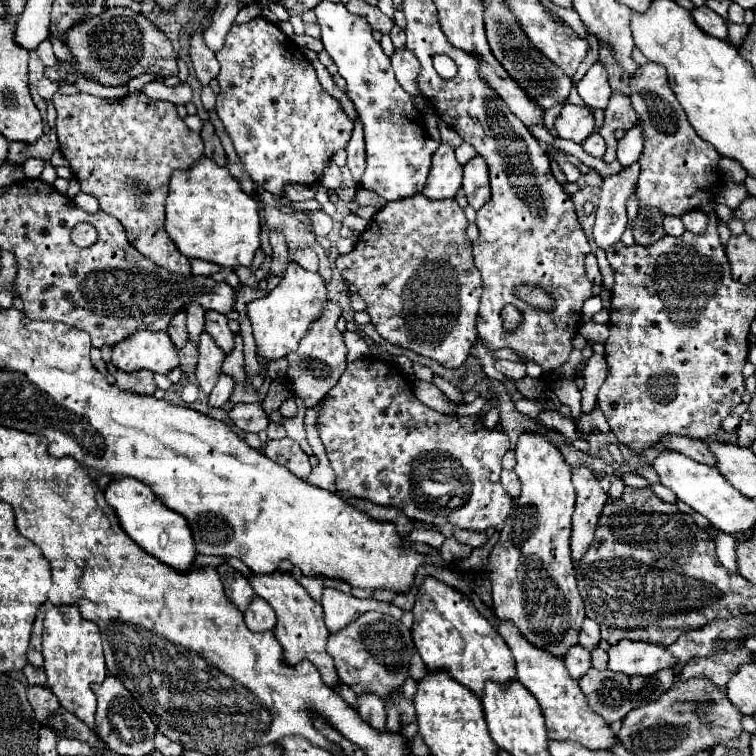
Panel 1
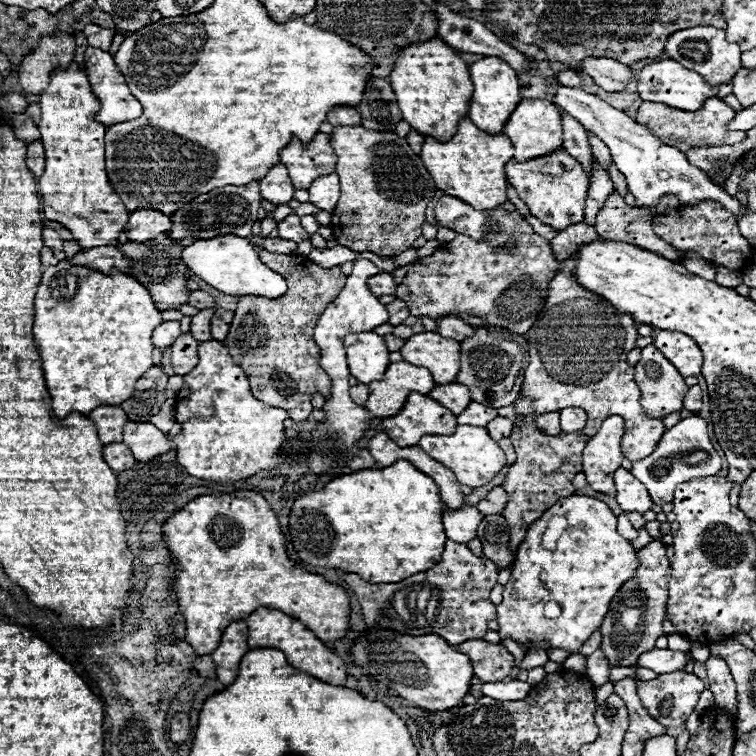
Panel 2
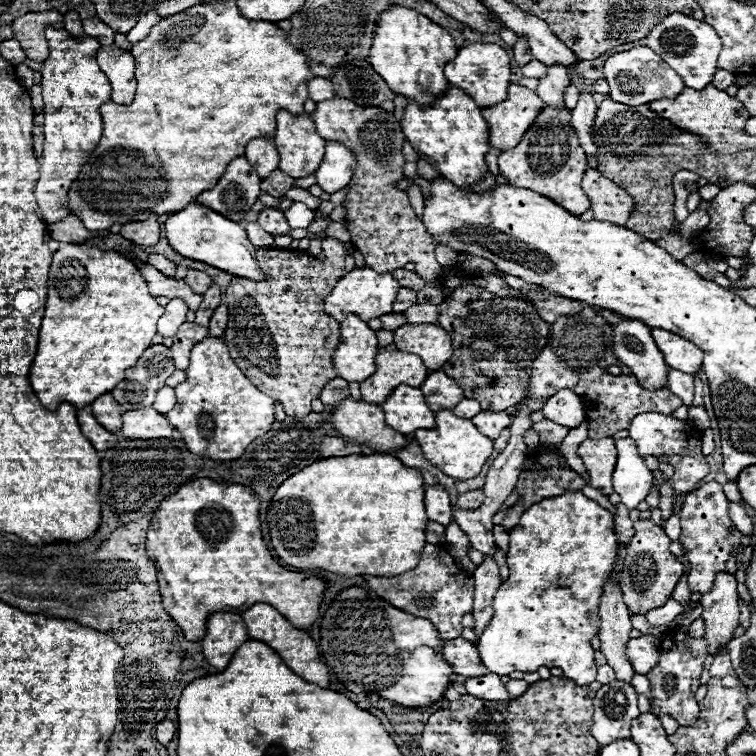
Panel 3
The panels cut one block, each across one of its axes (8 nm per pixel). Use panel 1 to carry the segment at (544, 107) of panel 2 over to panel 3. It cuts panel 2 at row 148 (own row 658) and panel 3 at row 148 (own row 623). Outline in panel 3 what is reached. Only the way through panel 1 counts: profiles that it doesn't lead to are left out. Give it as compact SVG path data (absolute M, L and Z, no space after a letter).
M510 84L508 98L504 102L482 108L482 116L490 128L490 146L498 150L514 148L528 126L532 126L532 120L536 120L536 112L540 112L540 108L544 108L544 102L534 90Z

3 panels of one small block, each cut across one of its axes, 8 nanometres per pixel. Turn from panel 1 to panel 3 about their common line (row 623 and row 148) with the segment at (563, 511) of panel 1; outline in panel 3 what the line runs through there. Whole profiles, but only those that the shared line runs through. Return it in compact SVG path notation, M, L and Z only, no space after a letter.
M546 106L536 116L536 122L526 130L520 144L512 150L504 150L498 156L500 174L512 184L520 188L528 188L546 196L566 208L568 212L580 216L590 208L590 200L580 188L580 176L588 168L588 158L578 144L578 136L570 126L572 112L566 106Z

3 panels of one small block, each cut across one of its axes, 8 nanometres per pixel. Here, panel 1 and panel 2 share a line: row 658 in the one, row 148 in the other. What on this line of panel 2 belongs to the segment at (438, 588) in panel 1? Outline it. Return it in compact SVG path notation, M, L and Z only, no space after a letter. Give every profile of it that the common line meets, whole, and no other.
M462 118L456 136L448 140L448 144L442 144L434 138L424 138L420 158L432 174L438 190L444 194L454 196L476 210L494 210L496 206L508 202L508 180L504 176L504 164L514 158L514 148L506 136L488 136L468 118Z

